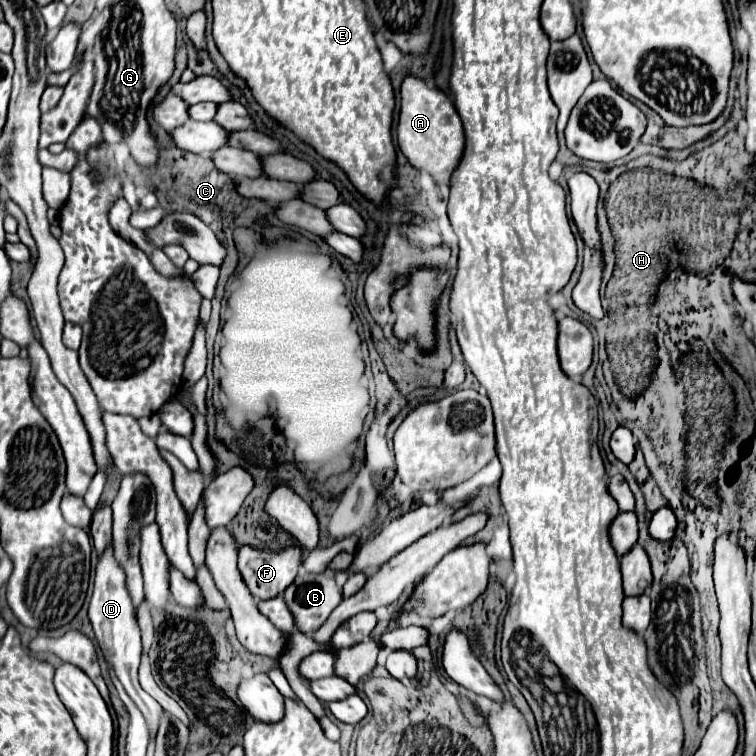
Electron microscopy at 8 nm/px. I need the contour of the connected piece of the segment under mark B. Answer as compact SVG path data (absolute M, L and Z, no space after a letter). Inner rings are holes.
M306 575L298 577L284 591L284 603L294 615L294 627L300 633L318 631L330 613L340 605L342 589L328 575Z

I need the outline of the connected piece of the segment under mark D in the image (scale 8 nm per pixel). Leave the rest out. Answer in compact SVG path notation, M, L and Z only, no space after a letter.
M112 541L108 543L108 547L98 557L96 577L94 577L94 593L92 593L92 599L90 599L88 617L92 621L92 627L94 627L98 645L102 647L104 657L110 663L114 663L116 675L122 681L126 693L134 699L138 709L144 713L144 717L148 721L148 727L150 727L150 733L156 735L156 719L160 719L162 707L146 691L142 691L142 687L138 683L138 665L140 665L140 653L142 653L140 627L138 627L136 617L134 617L132 597L126 589L126 573L124 573L124 567L120 565L120 561L114 557Z

